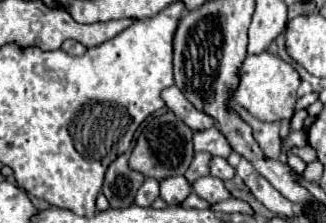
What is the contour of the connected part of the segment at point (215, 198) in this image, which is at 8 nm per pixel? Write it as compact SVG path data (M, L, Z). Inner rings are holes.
M207 175L207 177L203 177L203 179L197 179L191 187L193 187L193 191L195 191L201 199L205 199L205 201L209 201L209 203L219 203L219 201L225 201L225 199L231 197L229 191L225 189L223 181L221 181L221 179L215 179L215 177L211 177L211 175Z

